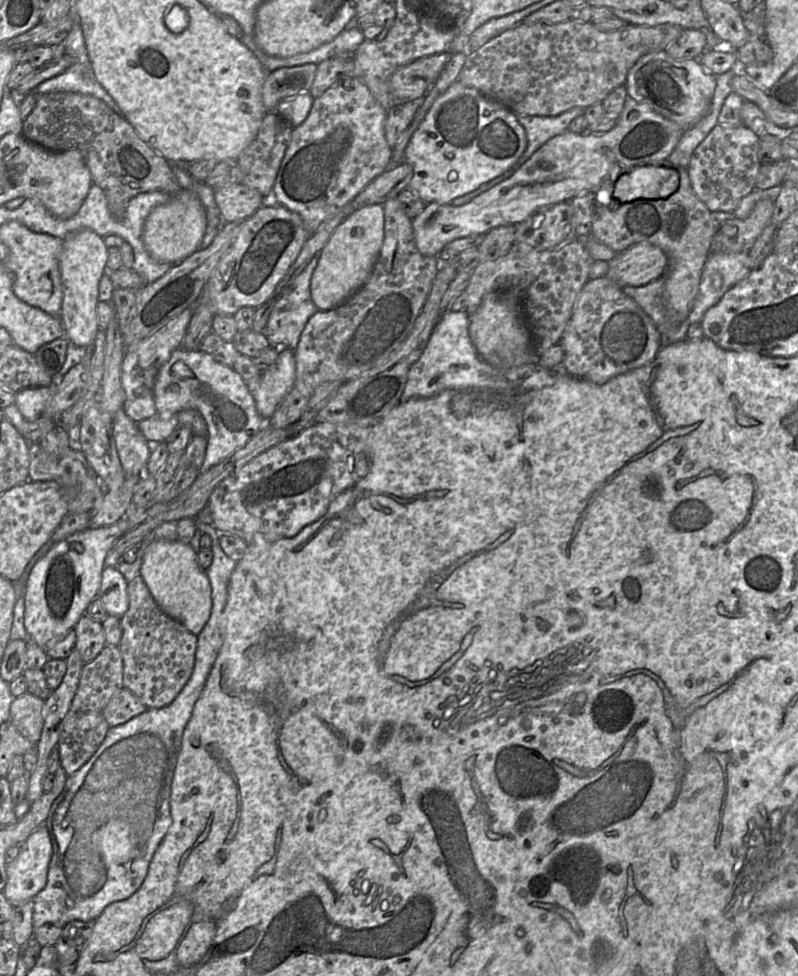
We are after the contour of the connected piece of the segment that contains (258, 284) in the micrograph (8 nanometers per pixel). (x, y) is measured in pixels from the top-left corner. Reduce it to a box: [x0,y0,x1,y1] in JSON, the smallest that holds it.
[198,206,310,315]

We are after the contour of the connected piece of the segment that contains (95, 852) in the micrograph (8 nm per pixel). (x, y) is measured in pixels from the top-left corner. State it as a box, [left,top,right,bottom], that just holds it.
[33,525,237,930]

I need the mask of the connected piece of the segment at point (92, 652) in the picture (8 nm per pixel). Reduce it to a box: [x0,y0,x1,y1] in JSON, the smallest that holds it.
[73,613,106,664]

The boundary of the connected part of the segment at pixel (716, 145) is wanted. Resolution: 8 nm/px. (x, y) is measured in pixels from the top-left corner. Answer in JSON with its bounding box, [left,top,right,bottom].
[688,124,761,212]

